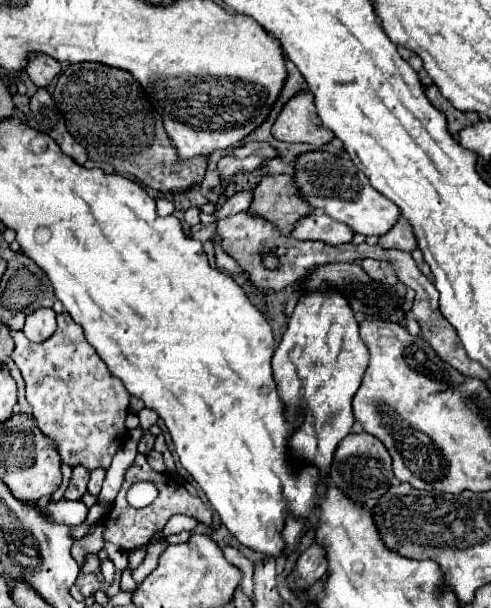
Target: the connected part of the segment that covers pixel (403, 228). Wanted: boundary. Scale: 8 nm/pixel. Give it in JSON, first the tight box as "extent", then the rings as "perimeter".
{"extent":[379,219,417,253],"perimeter":[[[399,219],[399,223],[387,235],[379,237],[379,245],[385,249],[401,249],[411,253],[413,249],[417,249],[417,239],[409,223],[405,223],[405,219]]]}

